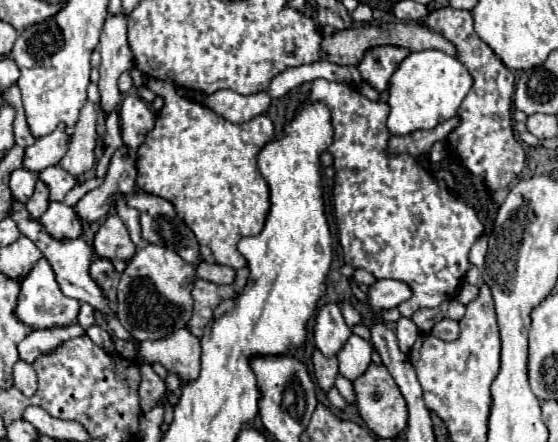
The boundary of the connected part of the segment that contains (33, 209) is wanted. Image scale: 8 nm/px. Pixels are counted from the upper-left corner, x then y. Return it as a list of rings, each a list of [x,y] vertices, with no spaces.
[[[38,178],[38,180],[36,180],[34,194],[32,194],[32,198],[26,202],[26,208],[28,208],[30,216],[34,216],[34,218],[38,220],[38,218],[48,210],[48,206],[50,206],[50,190],[48,190],[48,186]]]

